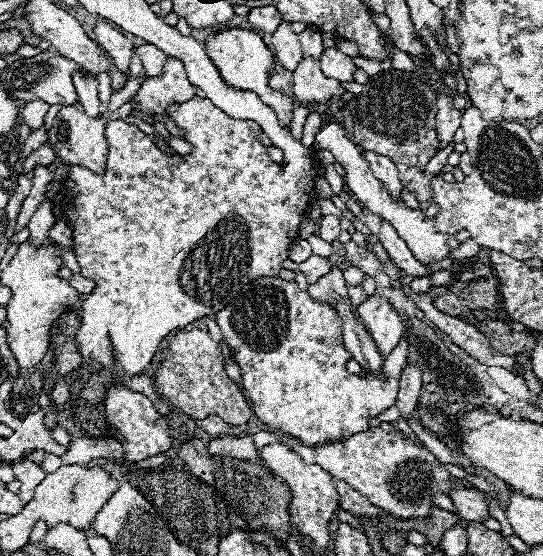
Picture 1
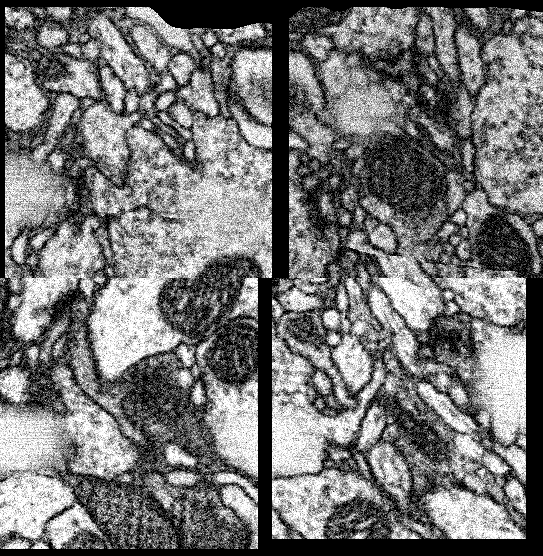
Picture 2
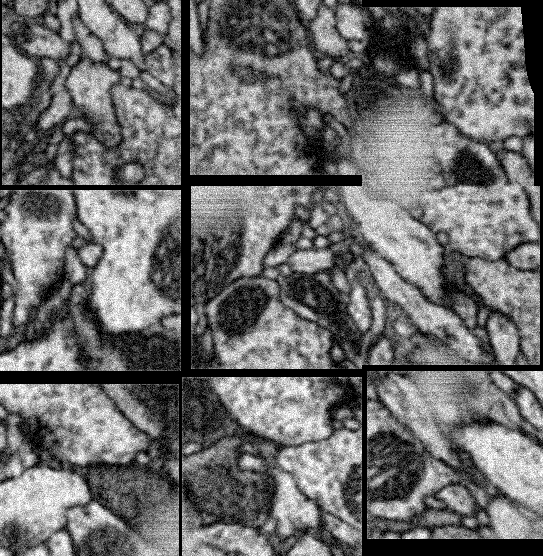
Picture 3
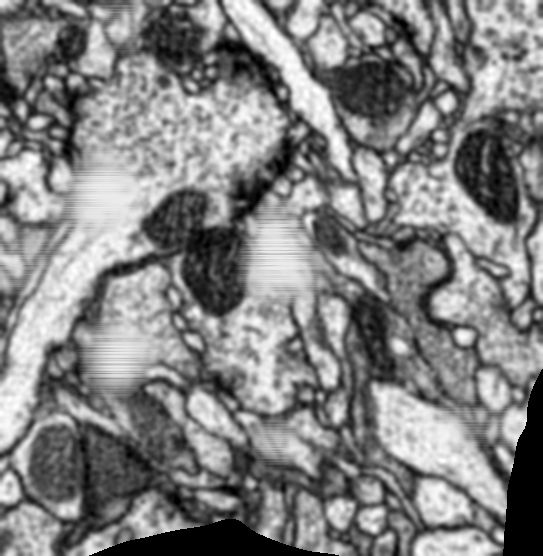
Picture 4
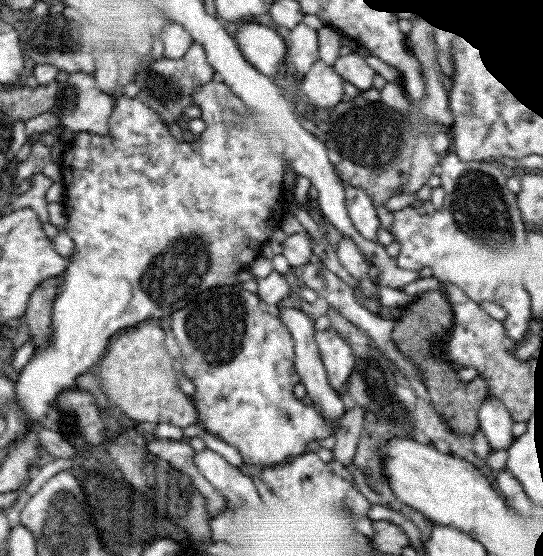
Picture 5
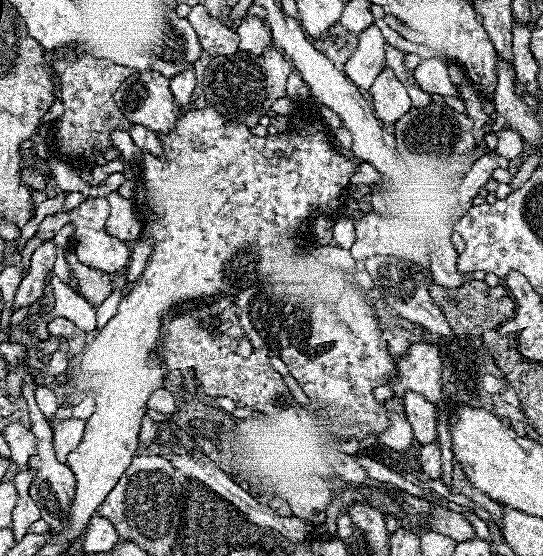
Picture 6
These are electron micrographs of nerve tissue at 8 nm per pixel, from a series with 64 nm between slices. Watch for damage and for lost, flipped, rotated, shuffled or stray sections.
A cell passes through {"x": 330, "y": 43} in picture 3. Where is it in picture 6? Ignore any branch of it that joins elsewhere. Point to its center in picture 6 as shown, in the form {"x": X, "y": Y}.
{"x": 391, "y": 98}

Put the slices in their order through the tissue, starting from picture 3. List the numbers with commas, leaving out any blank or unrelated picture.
3, 2, 1, 5, 4, 6

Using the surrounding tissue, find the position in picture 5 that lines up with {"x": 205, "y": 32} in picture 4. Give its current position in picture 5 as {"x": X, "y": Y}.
{"x": 196, "y": 85}

